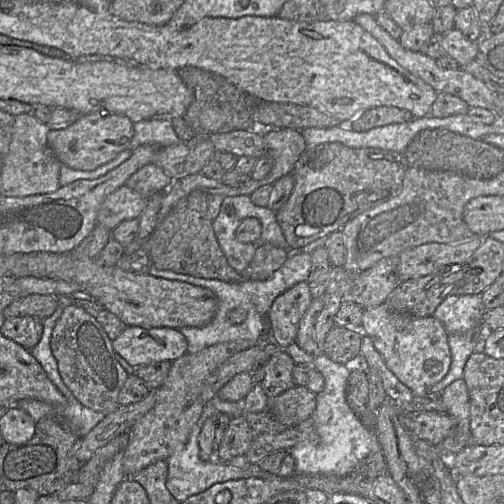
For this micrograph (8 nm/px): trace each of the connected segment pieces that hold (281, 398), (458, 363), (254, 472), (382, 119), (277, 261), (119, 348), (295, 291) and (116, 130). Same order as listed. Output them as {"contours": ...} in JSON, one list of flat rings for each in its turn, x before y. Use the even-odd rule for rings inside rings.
{"contours":[[[305,386,292,388,269,399,267,409,286,427,296,426,311,417,316,407,316,394]],[[485,326,473,333,448,334,448,345,451,354,451,364,446,376,431,388,430,393,441,393,456,380,463,379,464,367,470,355,481,345,481,338,486,333]],[[212,399,205,402,203,411,198,421,193,426,189,438,184,448,176,453,170,455,166,461,168,463,168,474,166,480,167,489,170,493,181,503,190,496,199,494,213,484,218,482,225,482,229,480,238,480,241,478,256,477,261,479,277,478,276,474,266,472,259,468,257,464,248,464,245,468,233,467,229,463,221,462,216,458,204,461,200,458,198,436,202,429,204,422,210,418,215,417,216,409,214,408]],[[379,106,358,114,350,121,350,129,356,132,366,132,388,124,408,122,413,118,407,110,394,106]],[[269,243,256,247,255,255,241,274,246,280,265,280,278,270,290,255,290,250]],[[126,326,122,333,112,340,114,351,131,366,140,367,152,363,170,361,187,353,186,337,178,328,142,328]],[[307,281,297,283,274,299,267,315,267,332,278,348,286,349,295,341,299,322,312,299]],[[93,112,82,114,65,129,50,130,47,142,61,164,74,170,92,171,114,159,123,150,130,148,133,134,134,123,127,116]]]}

